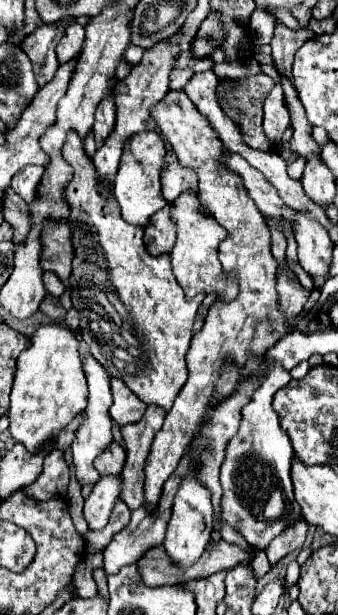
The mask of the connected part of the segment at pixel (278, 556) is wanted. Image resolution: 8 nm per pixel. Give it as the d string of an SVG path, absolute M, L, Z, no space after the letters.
M298 522L294 526L290 526L288 530L284 530L280 536L276 536L272 540L272 544L266 548L266 556L270 560L270 564L278 564L286 554L300 550L304 540L306 540L306 530L308 530L308 522Z

